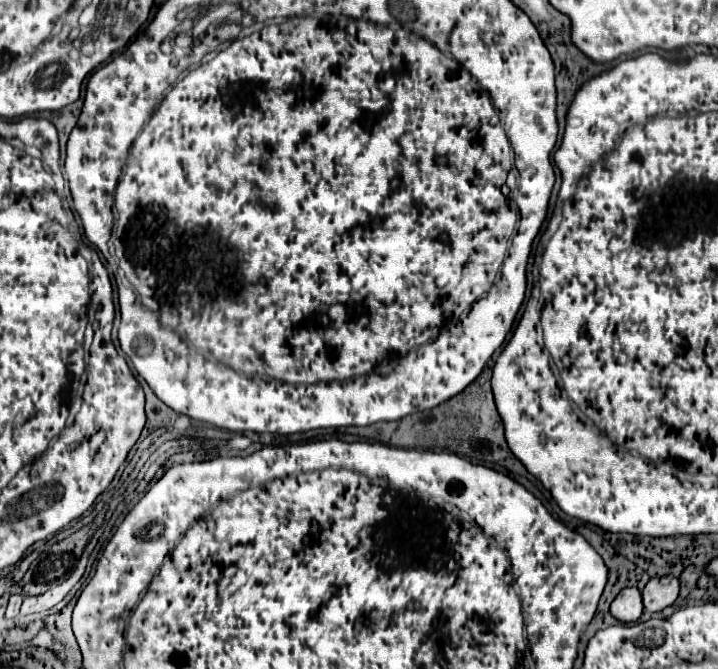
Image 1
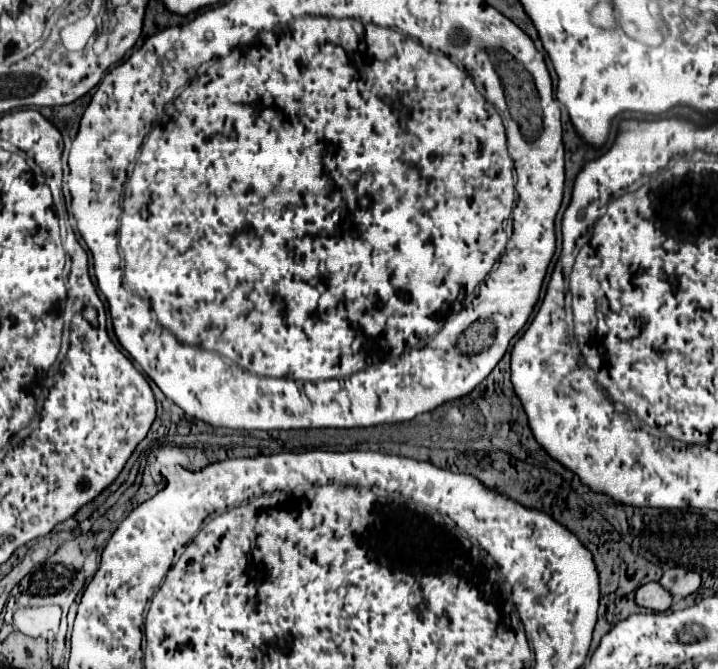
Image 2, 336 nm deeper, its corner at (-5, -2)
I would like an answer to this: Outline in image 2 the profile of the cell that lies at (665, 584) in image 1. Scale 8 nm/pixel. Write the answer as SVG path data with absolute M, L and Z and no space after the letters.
M674 567L664 571L660 585L672 593L672 597L678 601L690 593L696 593L700 587L700 575L696 571L684 569L684 567Z

